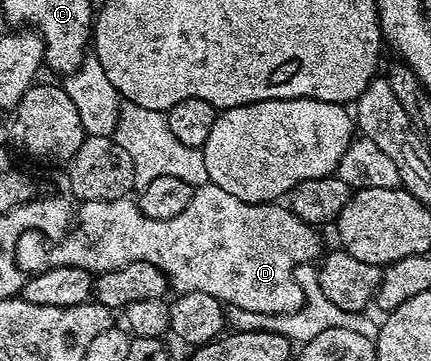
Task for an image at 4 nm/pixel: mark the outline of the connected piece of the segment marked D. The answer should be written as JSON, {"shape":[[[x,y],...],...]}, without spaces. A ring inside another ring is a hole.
{"shape":[[[209,182],[195,187],[188,209],[168,221],[144,217],[130,197],[82,203],[76,222],[61,239],[51,242],[38,231],[22,234],[16,245],[16,261],[23,273],[45,271],[48,265],[112,273],[132,265],[132,261],[146,261],[166,274],[175,292],[208,293],[223,305],[248,313],[291,315],[306,302],[296,278],[298,266],[313,264],[323,254],[318,234],[281,202],[240,201],[240,197],[232,197],[220,185]]]}

